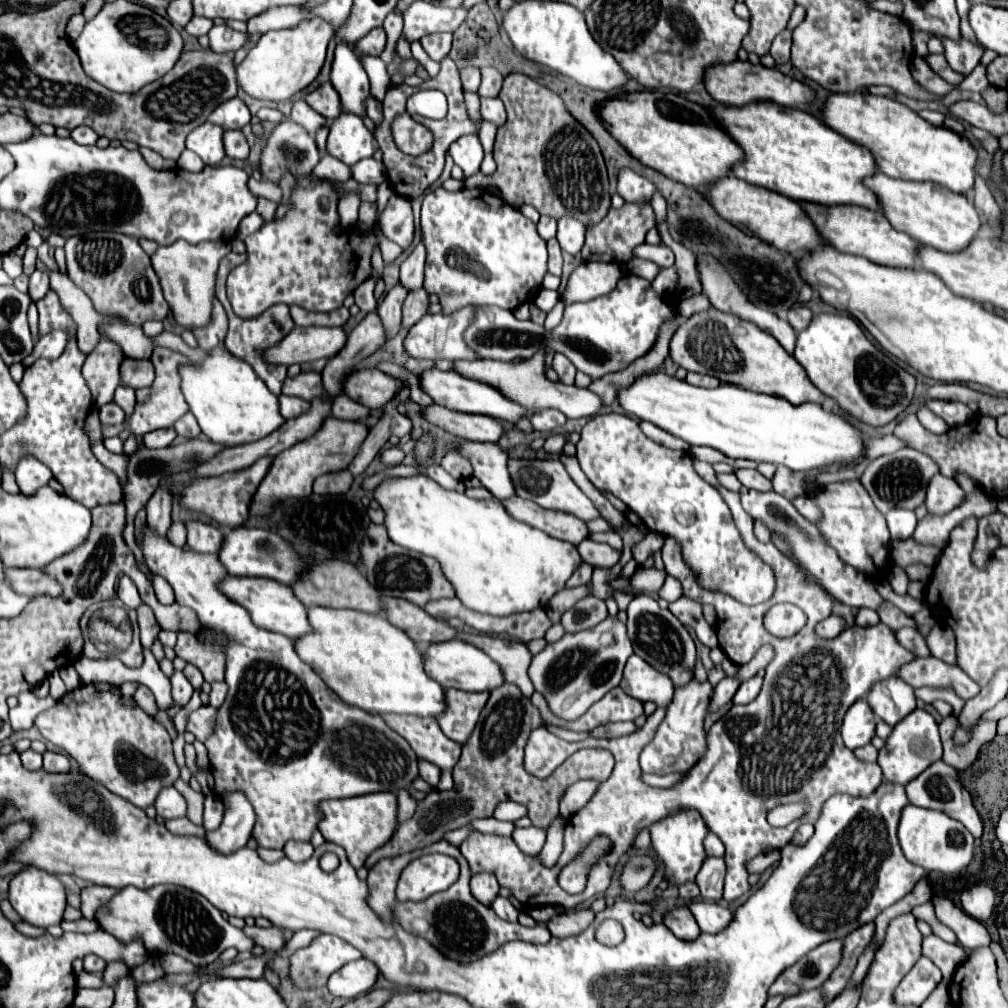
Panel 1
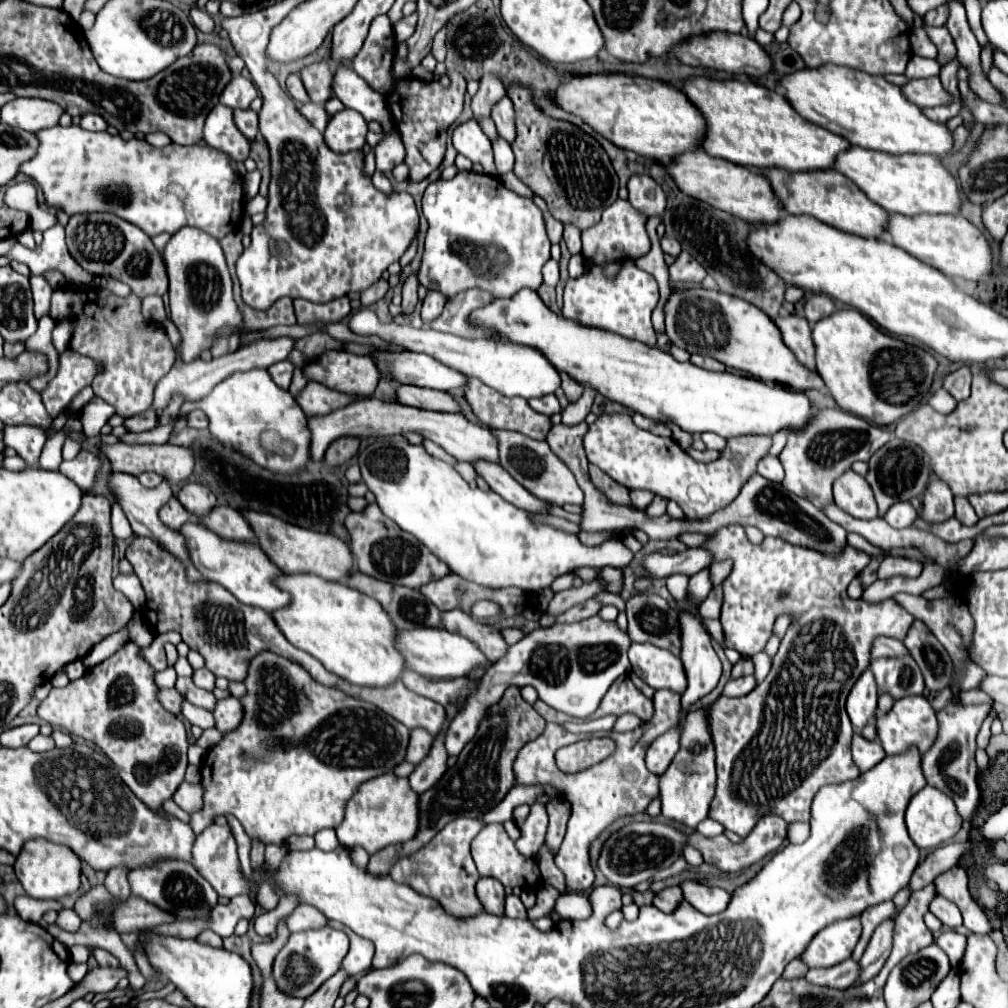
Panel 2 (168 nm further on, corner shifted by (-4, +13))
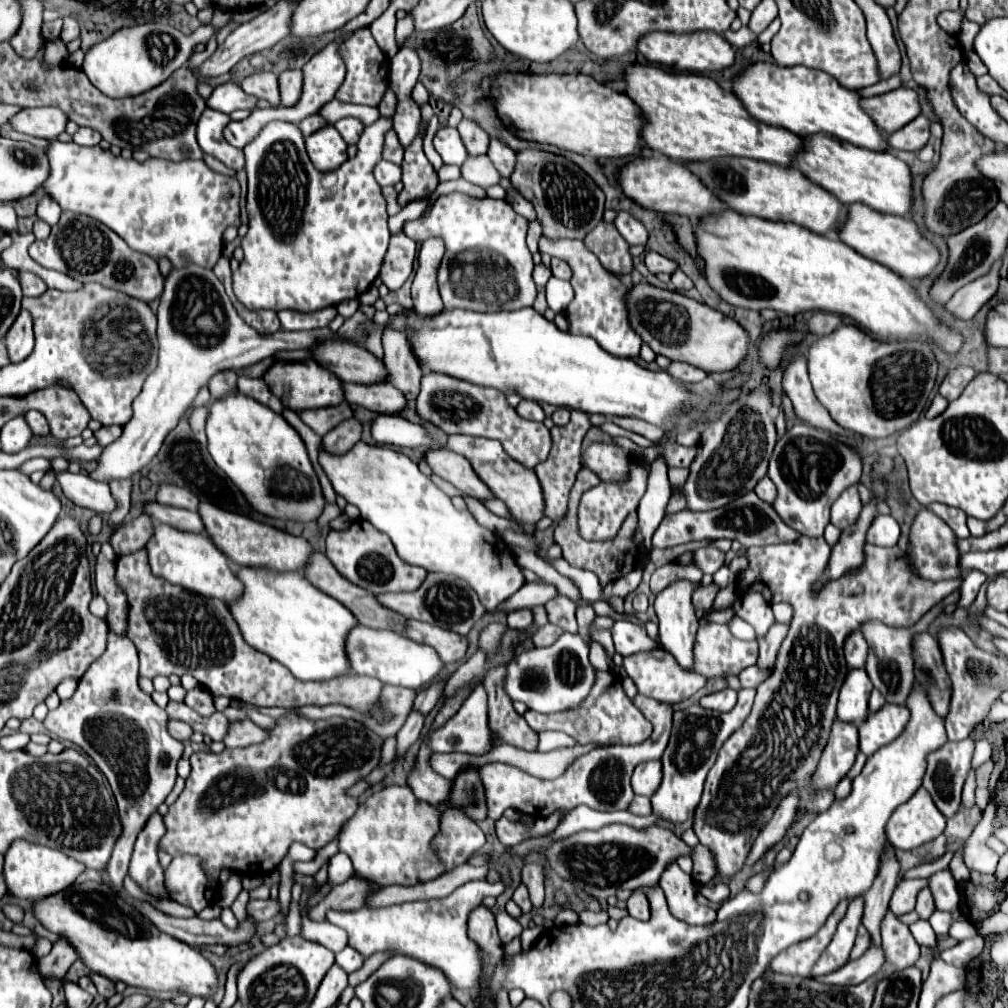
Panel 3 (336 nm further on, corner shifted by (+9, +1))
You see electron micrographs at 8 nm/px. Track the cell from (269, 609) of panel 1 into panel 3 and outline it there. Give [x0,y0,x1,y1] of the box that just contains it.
[147,525,243,603]

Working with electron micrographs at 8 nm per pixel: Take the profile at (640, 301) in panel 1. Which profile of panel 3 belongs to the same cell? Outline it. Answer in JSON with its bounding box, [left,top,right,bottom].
[539,239,641,359]

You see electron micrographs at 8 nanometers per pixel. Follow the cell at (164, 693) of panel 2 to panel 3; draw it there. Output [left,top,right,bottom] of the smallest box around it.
[167,719,193,741]

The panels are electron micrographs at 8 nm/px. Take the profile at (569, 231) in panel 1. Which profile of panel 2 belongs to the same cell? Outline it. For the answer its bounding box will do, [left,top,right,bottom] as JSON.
[564,225,582,255]

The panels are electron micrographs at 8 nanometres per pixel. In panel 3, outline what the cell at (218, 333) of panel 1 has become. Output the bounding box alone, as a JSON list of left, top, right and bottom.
[209,369,237,399]

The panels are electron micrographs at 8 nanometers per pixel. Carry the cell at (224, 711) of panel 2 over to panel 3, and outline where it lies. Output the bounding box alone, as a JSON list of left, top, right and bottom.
[223,719,267,747]

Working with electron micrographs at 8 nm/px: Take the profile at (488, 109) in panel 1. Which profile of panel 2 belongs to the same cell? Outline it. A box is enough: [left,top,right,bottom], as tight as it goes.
[492,97,516,143]

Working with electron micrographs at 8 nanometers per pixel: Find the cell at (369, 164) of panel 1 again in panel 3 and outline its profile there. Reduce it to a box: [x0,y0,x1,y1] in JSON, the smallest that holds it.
[373,161,401,187]

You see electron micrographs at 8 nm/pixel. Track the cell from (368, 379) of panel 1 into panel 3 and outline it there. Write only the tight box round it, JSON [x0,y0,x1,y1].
[263,359,345,411]

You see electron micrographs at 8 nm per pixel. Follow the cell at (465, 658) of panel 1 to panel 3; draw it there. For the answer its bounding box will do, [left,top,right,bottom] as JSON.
[347,625,445,689]

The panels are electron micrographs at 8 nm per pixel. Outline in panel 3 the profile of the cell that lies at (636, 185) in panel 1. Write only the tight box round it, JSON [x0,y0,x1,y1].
[615,211,647,245]

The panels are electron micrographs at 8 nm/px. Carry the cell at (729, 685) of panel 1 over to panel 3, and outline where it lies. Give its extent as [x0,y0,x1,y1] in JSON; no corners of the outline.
[739,667,769,687]

